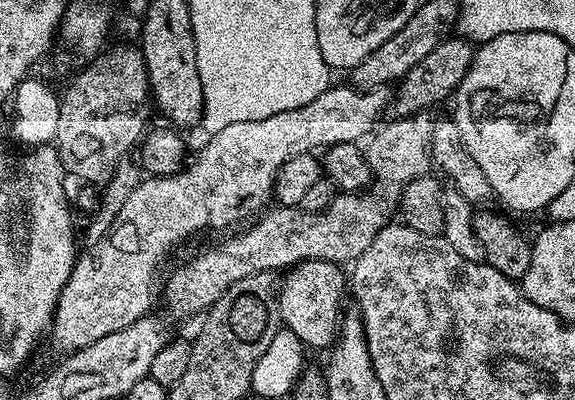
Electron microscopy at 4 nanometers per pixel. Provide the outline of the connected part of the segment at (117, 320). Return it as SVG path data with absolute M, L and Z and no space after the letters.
M332 87L326 89L324 93L317 95L317 99L313 99L313 103L309 103L305 107L297 107L293 111L281 111L277 115L269 115L269 119L257 119L249 123L232 123L230 127L225 127L221 131L210 134L210 136L206 138L207 142L204 143L203 150L201 150L196 157L194 154L179 172L169 175L168 177L148 176L146 179L140 180L139 186L133 191L133 195L129 195L129 199L125 199L125 207L121 207L117 219L113 223L113 227L109 227L109 231L99 241L87 247L91 249L85 250L84 253L82 250L82 252L76 256L73 271L69 275L69 279L61 291L59 302L55 305L55 320L52 321L49 330L49 341L51 337L52 343L60 349L60 354L68 355L78 351L78 349L87 348L91 343L97 342L97 339L103 339L105 335L110 335L115 331L121 331L122 328L129 327L130 324L135 324L138 320L148 316L148 314L152 312L151 304L155 301L155 284L159 281L159 264L161 264L186 237L195 237L198 233L205 232L206 229L231 229L234 225L240 224L239 226L242 226L244 223L258 218L260 214L268 208L267 200L269 202L272 200L275 187L275 176L279 174L280 167L285 163L289 163L293 158L302 153L324 151L330 148L331 145L362 142L364 138L380 124L381 118L379 118L379 116L382 115L383 109L385 113L389 105L389 93L387 93L388 90L386 88L365 90L354 87L346 88L347 89L338 89L338 87Z

